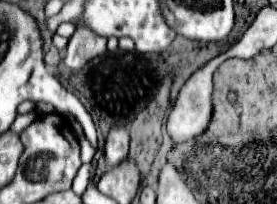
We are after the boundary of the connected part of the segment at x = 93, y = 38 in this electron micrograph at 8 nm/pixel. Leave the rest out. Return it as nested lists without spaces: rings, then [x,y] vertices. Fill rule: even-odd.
[[[78,25],[74,35],[70,37],[70,43],[66,47],[64,65],[68,69],[80,69],[84,67],[92,57],[106,53],[106,37],[100,37],[92,33],[88,27]]]

